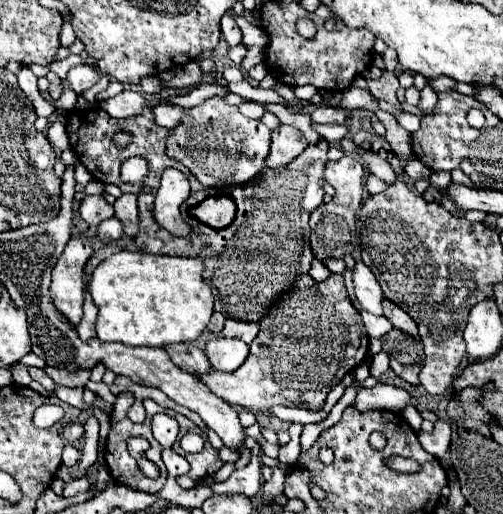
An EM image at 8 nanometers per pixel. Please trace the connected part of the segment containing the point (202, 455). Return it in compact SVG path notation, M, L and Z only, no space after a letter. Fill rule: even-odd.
M206 439L204 449L202 449L200 453L196 453L196 455L184 453L184 451L180 449L180 443L174 443L174 451L180 453L180 455L184 455L184 457L190 461L190 471L188 471L186 475L182 475L182 477L176 477L178 485L184 487L184 489L196 487L200 479L204 479L204 477L208 477L208 475L214 475L214 473L224 465L224 463L220 461L220 457L218 457L218 451L210 445L208 439Z

